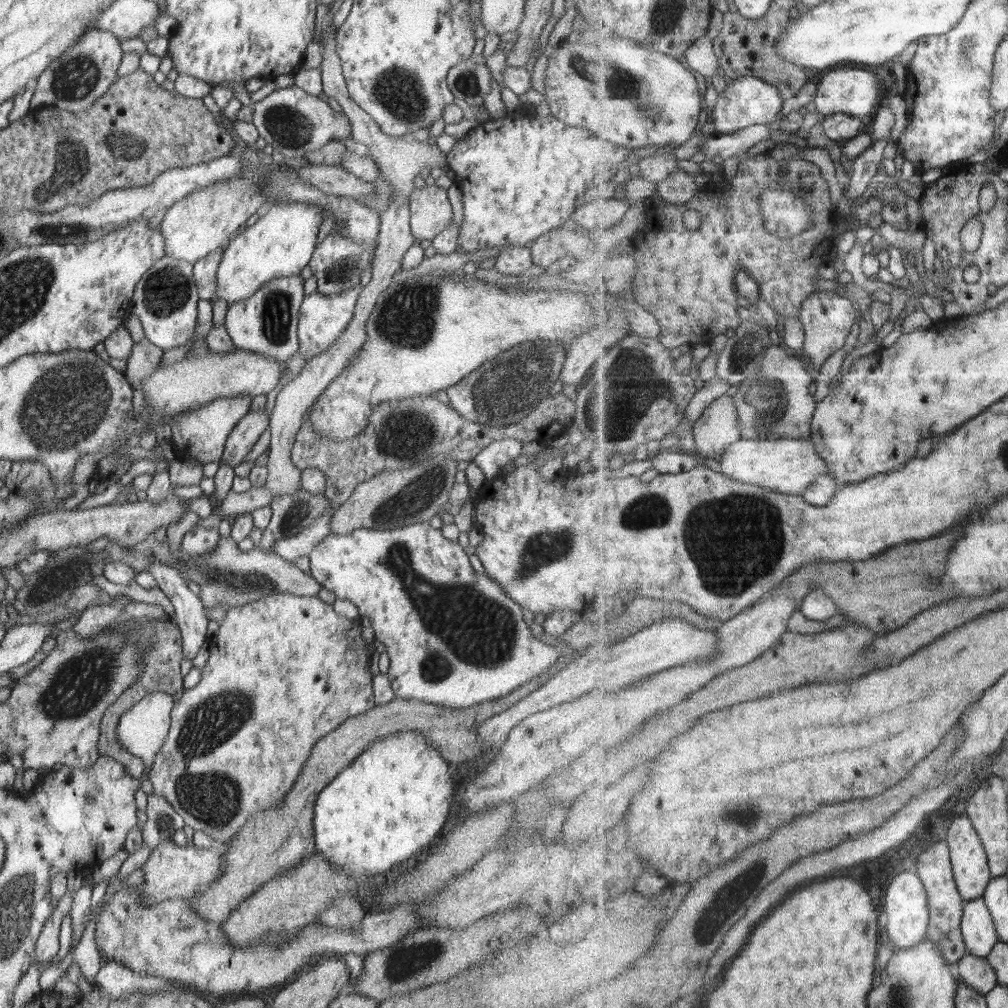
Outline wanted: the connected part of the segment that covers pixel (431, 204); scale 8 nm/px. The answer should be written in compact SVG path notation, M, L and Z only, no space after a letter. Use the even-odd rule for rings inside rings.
M416 184L407 207L411 212L411 232L417 242L432 241L453 222L447 190L436 184L422 188Z

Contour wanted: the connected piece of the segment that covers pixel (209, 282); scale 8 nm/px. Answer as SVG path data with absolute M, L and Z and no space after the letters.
M225 247L218 249L199 259L193 266L193 274L198 288L200 300L211 301L216 299L216 274L222 262Z

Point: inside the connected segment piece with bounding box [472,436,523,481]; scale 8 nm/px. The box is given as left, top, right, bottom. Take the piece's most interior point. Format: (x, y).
(497, 454)

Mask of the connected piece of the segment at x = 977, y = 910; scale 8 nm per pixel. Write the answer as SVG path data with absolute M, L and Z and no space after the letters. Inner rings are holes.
M984 897L965 904L963 933L970 953L976 956L989 957L1001 941L995 916Z

